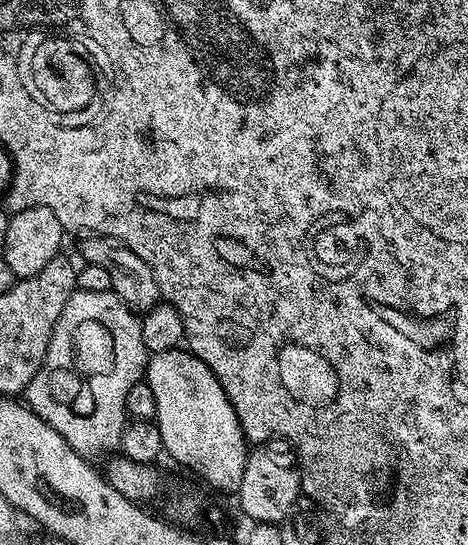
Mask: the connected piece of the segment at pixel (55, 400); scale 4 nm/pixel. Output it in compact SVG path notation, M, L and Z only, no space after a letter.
M111 291L73 293L54 327L46 359L38 375L30 379L28 388L22 394L28 408L50 423L50 427L54 427L54 431L58 431L58 435L62 435L62 439L66 439L66 443L78 451L78 455L104 459L119 450L126 424L126 397L130 389L145 376L150 356L148 348L142 343L140 322L141 318Z

